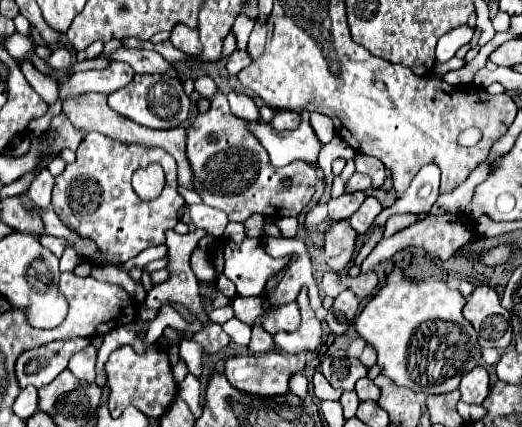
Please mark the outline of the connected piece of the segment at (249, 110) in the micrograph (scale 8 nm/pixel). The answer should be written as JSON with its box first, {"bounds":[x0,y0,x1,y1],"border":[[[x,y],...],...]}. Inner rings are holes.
{"bounds":[229,92,259,120],"border":[[[229,92],[229,106],[237,118],[259,120],[259,108],[255,106],[253,98],[243,92]]]}

